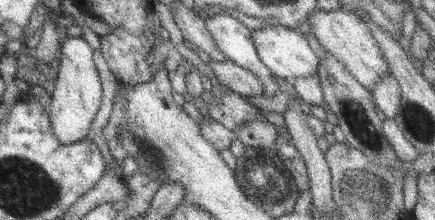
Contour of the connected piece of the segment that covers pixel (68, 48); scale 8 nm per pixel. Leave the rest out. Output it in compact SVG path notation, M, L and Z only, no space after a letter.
M67 36L58 49L59 66L54 84L49 88L51 101L47 111L51 131L62 144L70 144L86 137L92 117L101 102L101 85L92 62L92 52L92 46L82 37Z

